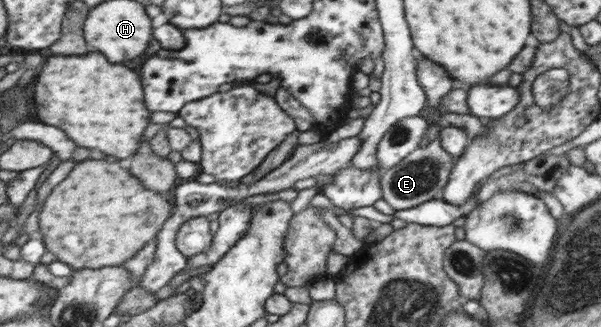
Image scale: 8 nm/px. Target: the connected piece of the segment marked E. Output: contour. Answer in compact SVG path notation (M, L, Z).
M438 138L432 140L424 148L416 147L408 156L404 156L398 164L381 171L381 198L394 211L406 210L428 200L440 200L442 189L456 158L442 150Z

